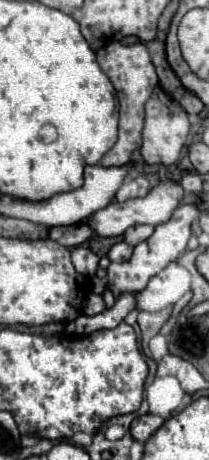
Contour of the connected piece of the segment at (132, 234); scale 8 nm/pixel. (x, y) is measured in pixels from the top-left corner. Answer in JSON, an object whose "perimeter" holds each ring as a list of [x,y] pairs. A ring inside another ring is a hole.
{"perimeter":[[[135,225],[135,227],[127,229],[127,233],[125,233],[125,243],[129,243],[129,245],[141,243],[141,241],[145,241],[145,239],[153,233],[153,229],[155,229],[155,227],[151,227],[151,225]]]}

